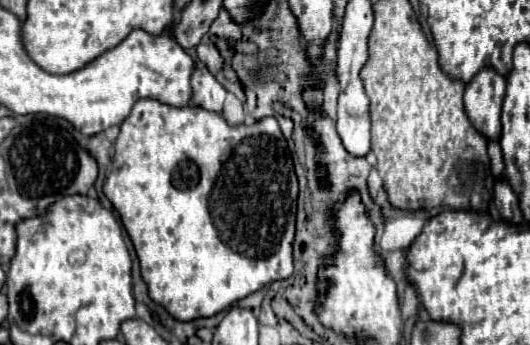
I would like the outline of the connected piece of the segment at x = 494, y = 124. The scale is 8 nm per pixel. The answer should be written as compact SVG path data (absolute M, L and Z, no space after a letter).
M483 67L469 83L465 83L465 113L473 127L487 139L501 133L501 103L505 95L505 77L493 67Z

